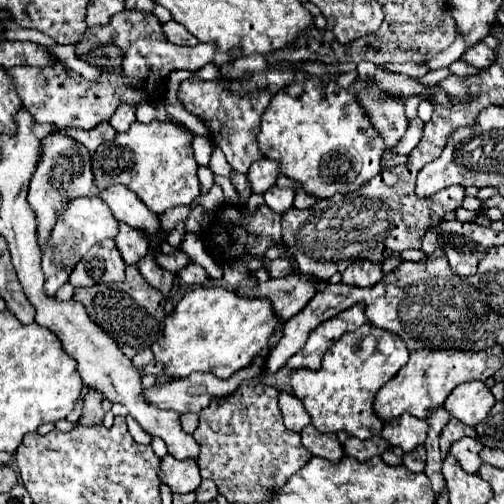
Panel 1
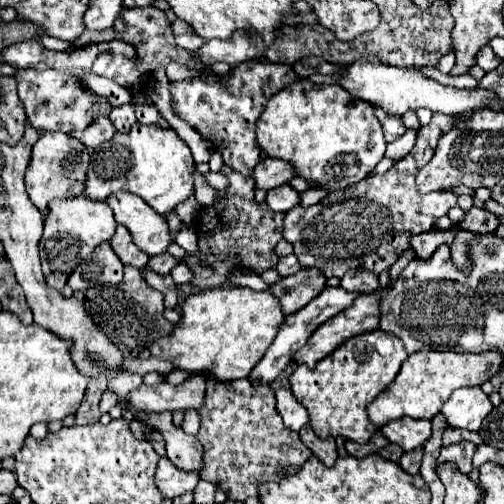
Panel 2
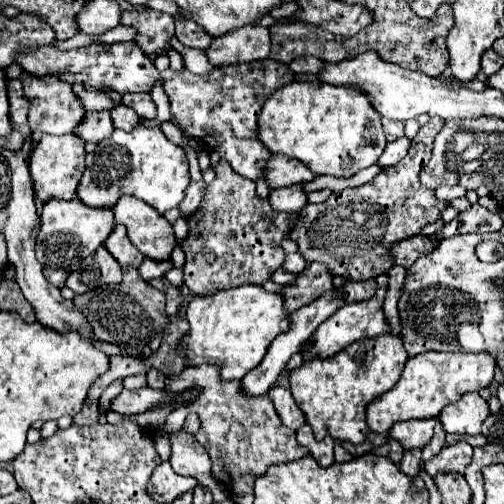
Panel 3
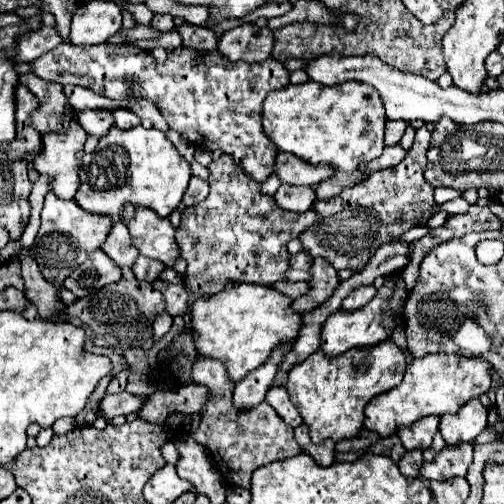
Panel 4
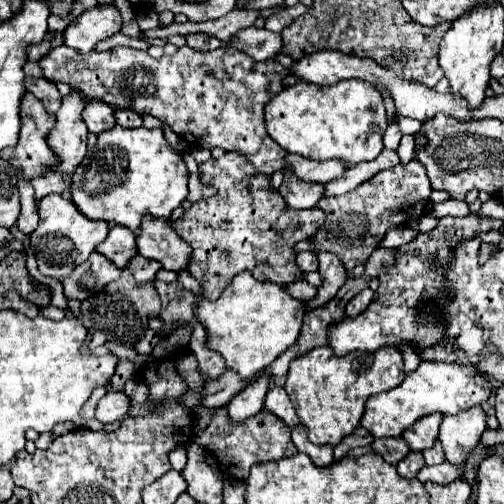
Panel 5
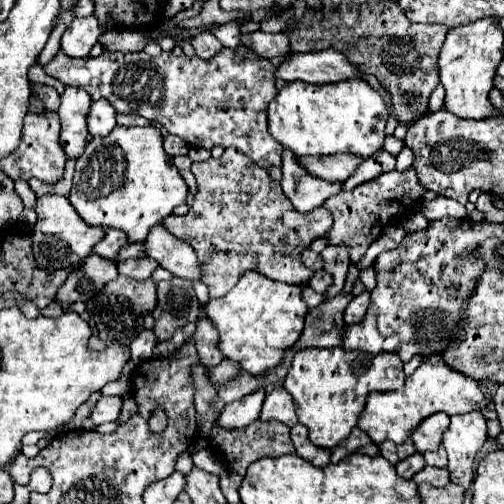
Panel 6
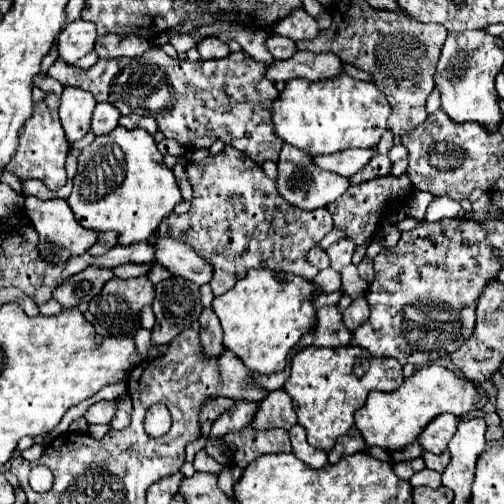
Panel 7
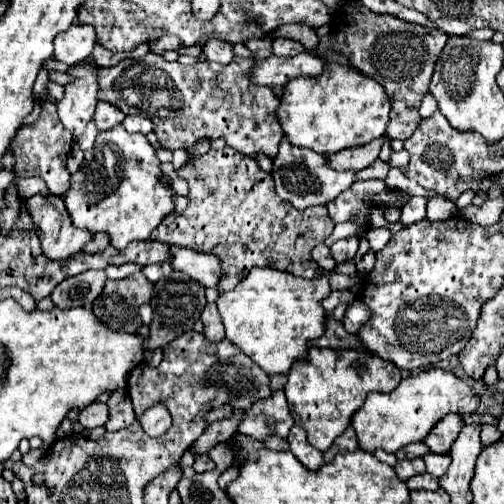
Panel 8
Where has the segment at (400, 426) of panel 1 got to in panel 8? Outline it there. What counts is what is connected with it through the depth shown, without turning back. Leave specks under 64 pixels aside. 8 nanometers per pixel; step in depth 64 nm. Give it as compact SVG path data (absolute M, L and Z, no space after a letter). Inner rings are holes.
M448 414L444 420L440 420L440 424L436 424L436 428L428 434L428 440L424 440L424 444L436 454L444 454L454 444L462 426L464 420L460 414Z

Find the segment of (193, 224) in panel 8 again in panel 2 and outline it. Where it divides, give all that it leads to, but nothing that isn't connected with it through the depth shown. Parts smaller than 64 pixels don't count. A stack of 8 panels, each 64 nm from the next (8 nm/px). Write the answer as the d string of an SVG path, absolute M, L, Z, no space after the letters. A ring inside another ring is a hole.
M222 166L220 170L228 178L228 190L218 192L218 198L208 208L200 208L194 230L198 236L198 256L186 254L186 264L194 272L192 286L198 290L226 286L230 274L240 270L250 270L254 274L262 274L278 264L278 256L274 254L276 244L282 240L282 220L284 214L272 212L266 204L258 204L254 200L254 178L246 178L232 170L230 166Z

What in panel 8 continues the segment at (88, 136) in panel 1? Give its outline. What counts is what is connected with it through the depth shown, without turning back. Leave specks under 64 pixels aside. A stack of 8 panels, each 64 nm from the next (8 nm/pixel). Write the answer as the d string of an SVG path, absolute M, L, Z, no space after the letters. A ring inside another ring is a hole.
M98 102L96 112L94 112L94 122L96 122L96 126L98 126L100 132L118 126L122 120L124 120L124 114L114 104Z

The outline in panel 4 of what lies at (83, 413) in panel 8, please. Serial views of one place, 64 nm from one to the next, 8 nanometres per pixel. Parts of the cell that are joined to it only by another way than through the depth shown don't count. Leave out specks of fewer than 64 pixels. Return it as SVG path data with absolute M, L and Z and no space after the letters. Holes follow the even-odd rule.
M120 392L116 396L104 396L100 402L100 414L106 420L112 420L116 416L130 416L136 414L138 408L144 404L146 398L132 396L128 392Z

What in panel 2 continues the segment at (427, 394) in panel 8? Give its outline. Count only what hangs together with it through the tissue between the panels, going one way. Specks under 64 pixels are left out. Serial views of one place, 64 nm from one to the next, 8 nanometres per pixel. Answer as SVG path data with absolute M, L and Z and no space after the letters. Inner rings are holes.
M416 352L408 356L402 364L392 386L388 386L376 400L368 404L368 416L376 428L382 428L390 420L404 416L432 420L450 394L464 386L482 386L490 380L502 366L502 356L498 352L480 352L480 354L458 354L458 352Z

